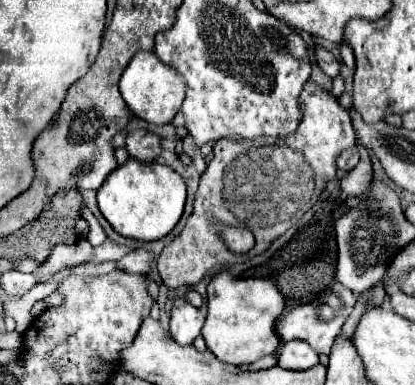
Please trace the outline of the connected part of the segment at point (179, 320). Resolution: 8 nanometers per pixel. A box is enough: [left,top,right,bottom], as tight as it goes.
[171,299,205,345]

